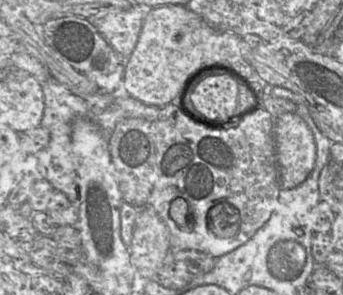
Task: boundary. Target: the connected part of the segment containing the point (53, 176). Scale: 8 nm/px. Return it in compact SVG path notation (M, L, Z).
M52 77L42 84L44 93L44 109L40 122L50 132L48 145L38 154L38 171L48 180L55 190L63 192L72 202L79 218L80 195L79 177L72 151L72 125L77 119L87 119L94 123L107 137L112 133L116 124L126 118L142 118L155 121L158 117L160 107L147 105L128 94L120 91L118 94L98 93L88 97L80 97L72 93Z

